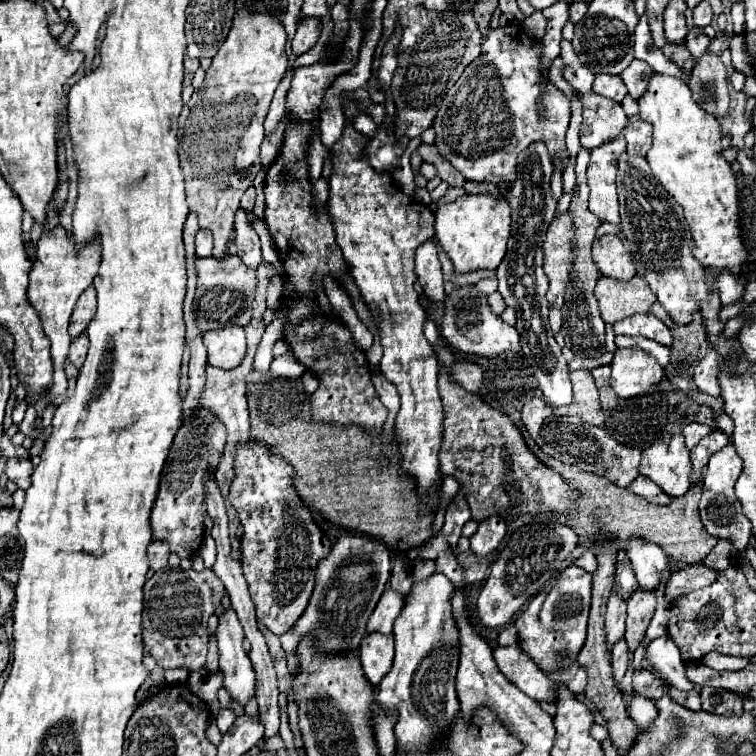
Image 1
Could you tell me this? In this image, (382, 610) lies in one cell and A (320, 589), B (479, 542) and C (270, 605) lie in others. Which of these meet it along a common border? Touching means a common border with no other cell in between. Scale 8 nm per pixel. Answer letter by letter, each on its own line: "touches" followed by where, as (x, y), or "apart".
A: touches (373, 609)
B: apart
C: apart

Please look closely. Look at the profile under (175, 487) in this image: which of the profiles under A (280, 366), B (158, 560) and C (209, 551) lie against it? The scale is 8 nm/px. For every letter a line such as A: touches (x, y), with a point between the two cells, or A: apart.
A: apart
B: touches (164, 541)
C: touches (201, 543)

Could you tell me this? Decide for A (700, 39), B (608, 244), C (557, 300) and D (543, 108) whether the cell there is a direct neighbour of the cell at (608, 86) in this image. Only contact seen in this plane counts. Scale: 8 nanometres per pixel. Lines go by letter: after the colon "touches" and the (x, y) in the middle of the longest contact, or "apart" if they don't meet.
A: apart
B: apart
C: apart
D: apart

